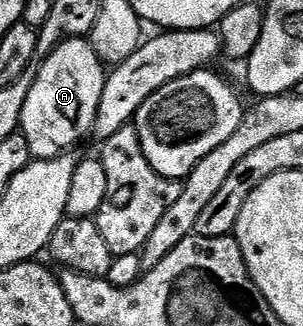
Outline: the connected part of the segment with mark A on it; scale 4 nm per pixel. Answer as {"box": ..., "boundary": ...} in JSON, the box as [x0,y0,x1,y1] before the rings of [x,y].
{"box":[20,38,107,159],"boundary":[[[89,38],[65,39],[54,52],[41,60],[38,76],[28,93],[28,101],[24,101],[20,134],[28,141],[28,149],[34,159],[55,159],[75,150],[81,139],[90,139],[94,130],[96,113],[100,109],[100,97],[104,93],[107,68],[101,57],[94,52]]]}

